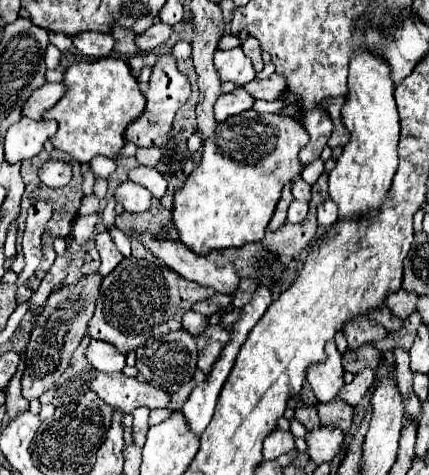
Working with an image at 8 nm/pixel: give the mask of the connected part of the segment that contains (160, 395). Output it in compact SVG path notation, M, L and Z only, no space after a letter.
M96 370L94 380L90 382L90 390L96 392L112 408L120 408L126 414L134 412L138 406L164 408L170 402L166 392L152 388L148 382L138 382L124 372L106 374Z

